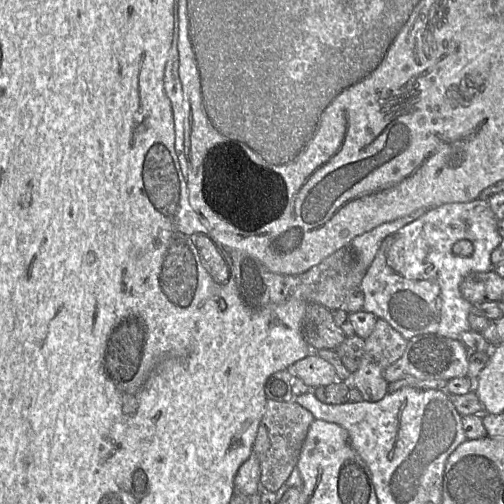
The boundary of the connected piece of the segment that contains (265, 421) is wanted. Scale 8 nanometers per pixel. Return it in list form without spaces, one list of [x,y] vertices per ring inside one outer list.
[[[266,400],[265,411],[252,448],[260,463],[261,491],[275,493],[289,478],[297,465],[304,440],[313,421],[312,413],[295,400]]]

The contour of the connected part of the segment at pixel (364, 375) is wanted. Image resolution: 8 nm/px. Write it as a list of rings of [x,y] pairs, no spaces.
[[[378,318],[373,332],[365,339],[358,369],[344,382],[360,391],[367,402],[377,402],[388,393],[383,371],[402,357],[406,340],[388,322]]]

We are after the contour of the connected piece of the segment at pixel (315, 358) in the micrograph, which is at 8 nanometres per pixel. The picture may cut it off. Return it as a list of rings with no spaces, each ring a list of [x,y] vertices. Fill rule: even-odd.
[[[315,353],[295,362],[291,370],[310,388],[326,386],[337,380],[336,371],[332,364]]]

